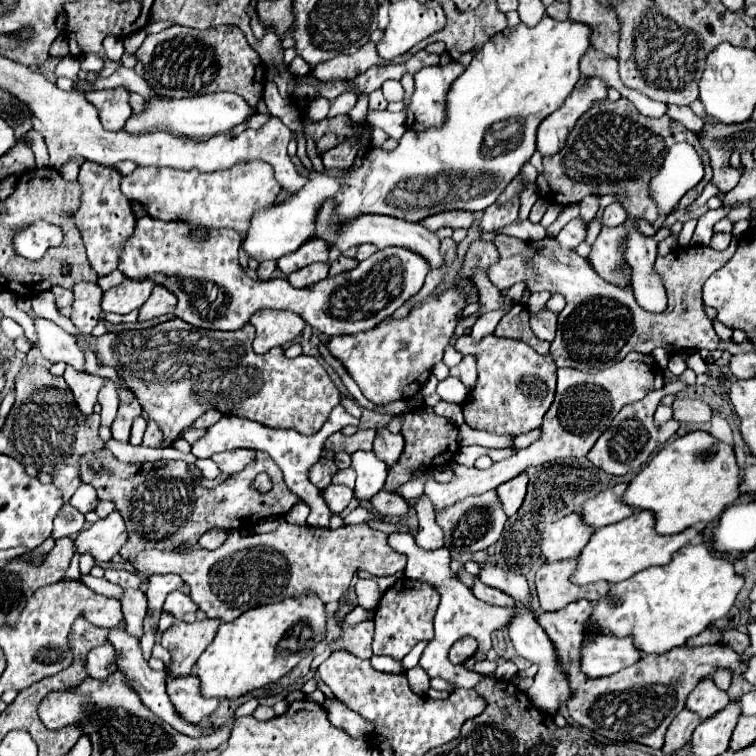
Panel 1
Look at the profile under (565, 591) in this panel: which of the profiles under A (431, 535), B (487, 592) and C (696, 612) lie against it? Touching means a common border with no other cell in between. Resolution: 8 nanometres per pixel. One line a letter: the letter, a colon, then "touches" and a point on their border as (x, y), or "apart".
A: apart
B: apart
C: touches (603, 594)

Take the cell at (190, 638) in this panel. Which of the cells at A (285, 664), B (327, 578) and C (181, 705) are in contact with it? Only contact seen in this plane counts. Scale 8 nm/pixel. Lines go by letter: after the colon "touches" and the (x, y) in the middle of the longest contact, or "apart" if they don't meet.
A: touches (206, 648)
B: touches (211, 618)
C: touches (178, 676)

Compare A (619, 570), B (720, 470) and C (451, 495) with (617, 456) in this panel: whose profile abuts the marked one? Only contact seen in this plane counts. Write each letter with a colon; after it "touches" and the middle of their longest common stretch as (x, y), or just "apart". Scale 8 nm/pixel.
A: apart
B: touches (650, 457)
C: touches (614, 417)

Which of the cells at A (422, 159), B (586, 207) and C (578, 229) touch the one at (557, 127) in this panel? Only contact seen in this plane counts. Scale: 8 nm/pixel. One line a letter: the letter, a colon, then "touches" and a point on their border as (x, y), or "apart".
A: touches (548, 115)
B: apart
C: apart

